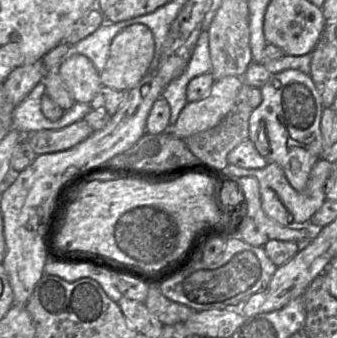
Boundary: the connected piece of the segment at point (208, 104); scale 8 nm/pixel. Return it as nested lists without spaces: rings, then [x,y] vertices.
[[[237,76],[216,80],[204,98],[185,105],[177,121],[167,130],[185,139],[215,127],[232,109],[242,85],[242,78]]]

